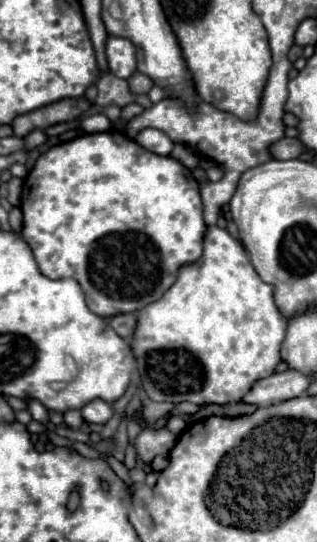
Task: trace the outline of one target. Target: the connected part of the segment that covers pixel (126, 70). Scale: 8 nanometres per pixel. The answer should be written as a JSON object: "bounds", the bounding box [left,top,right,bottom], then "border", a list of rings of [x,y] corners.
{"bounds":[107,37,135,79],"border":[[[123,37],[107,39],[107,61],[115,77],[129,79],[135,73],[135,45]]]}

